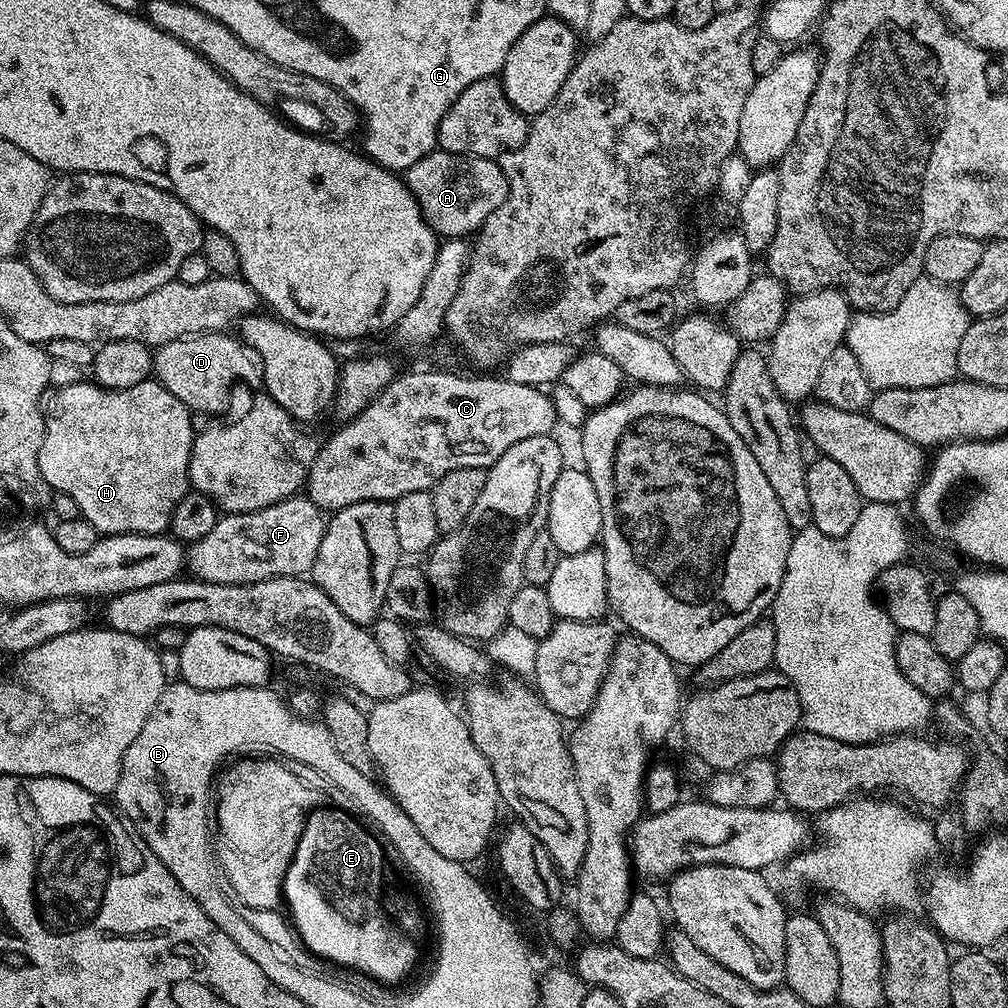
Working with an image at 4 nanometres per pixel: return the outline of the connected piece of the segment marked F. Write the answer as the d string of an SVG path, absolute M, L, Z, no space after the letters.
M297 494L253 512L230 512L221 515L214 530L206 538L191 541L186 552L186 568L197 580L214 582L218 586L230 584L253 584L279 576L299 576L311 573L314 558L318 558L318 546L322 546L322 534L326 523L325 513L308 499L307 495Z

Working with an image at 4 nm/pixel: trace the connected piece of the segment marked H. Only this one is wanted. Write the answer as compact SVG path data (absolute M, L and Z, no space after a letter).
M155 378L143 380L129 388L102 388L95 382L67 384L61 388L52 386L40 399L40 413L44 415L44 437L42 446L38 450L38 466L40 467L40 477L44 479L44 483L52 489L53 493L70 494L70 498L74 498L75 504L78 506L81 517L89 520L96 527L97 532L106 536L121 536L122 534L159 536L169 531L172 515L178 502L182 502L182 498L190 491L188 467L194 439L194 431L192 432L194 413L182 401L174 398L174 394L170 394L170 390L166 390L166 386L162 386Z

